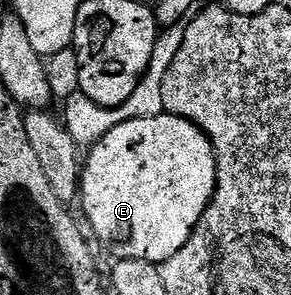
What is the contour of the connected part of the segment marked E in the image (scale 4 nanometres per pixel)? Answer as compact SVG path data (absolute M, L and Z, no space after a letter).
M165 111L149 117L128 119L101 141L89 146L84 164L80 169L80 202L81 216L86 216L85 224L90 224L89 232L94 232L93 240L111 249L115 258L124 261L152 261L161 263L172 259L184 243L192 235L196 223L202 218L202 212L210 202L214 188L216 170L214 154L210 142L200 132L198 126L182 117L177 117Z

